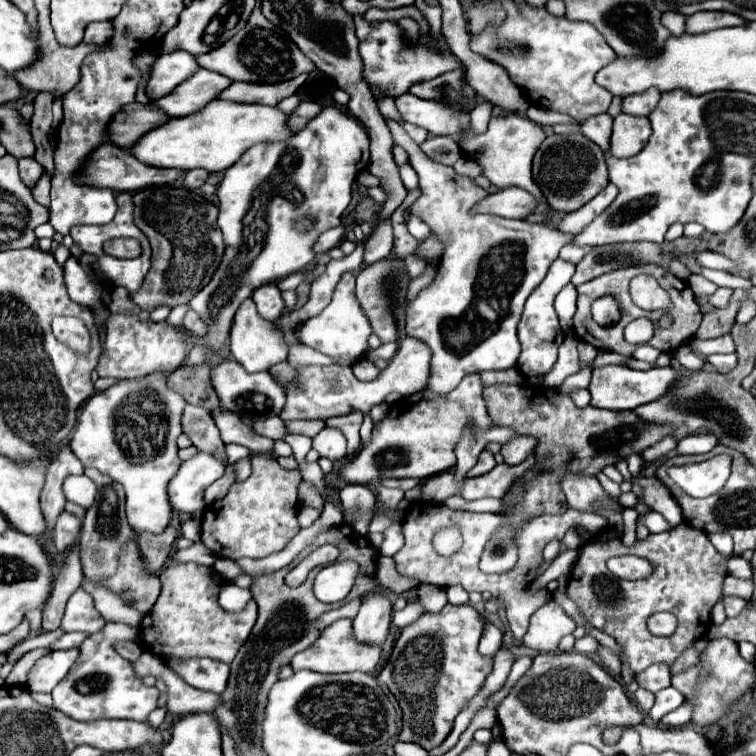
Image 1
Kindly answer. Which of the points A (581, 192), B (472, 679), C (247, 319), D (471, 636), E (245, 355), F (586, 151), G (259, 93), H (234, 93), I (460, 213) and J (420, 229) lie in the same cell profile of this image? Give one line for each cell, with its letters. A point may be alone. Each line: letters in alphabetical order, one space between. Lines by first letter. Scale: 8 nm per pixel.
A F
B D
C E
G H
I
J

